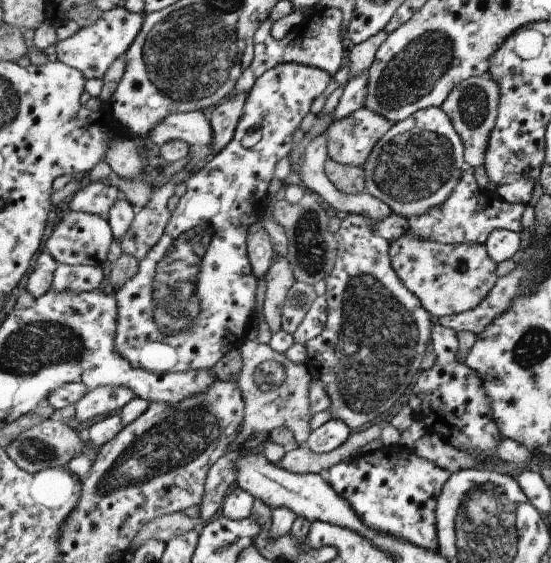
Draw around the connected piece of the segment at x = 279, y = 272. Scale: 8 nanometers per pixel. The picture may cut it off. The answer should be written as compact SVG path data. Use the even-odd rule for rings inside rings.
M276 257L266 276L267 290L263 301L263 317L272 334L282 331L282 316L288 294L297 279L291 263L284 257Z

